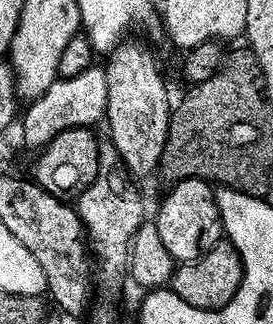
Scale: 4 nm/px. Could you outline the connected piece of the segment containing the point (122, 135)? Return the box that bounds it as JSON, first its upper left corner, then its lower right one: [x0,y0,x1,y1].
[105,40,173,179]

